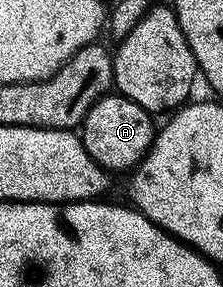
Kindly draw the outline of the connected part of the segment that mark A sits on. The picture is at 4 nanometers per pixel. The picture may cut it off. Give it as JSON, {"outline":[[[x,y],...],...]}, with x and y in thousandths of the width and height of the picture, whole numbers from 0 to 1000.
{"outline":[[[493,321],[439,341],[359,436],[359,477],[395,544],[413,544],[413,557],[430,557],[430,571],[448,571],[480,599],[596,596],[691,495],[700,436],[691,439],[673,411],[686,411],[677,387],[628,376],[628,362],[547,338],[525,321]]]}

